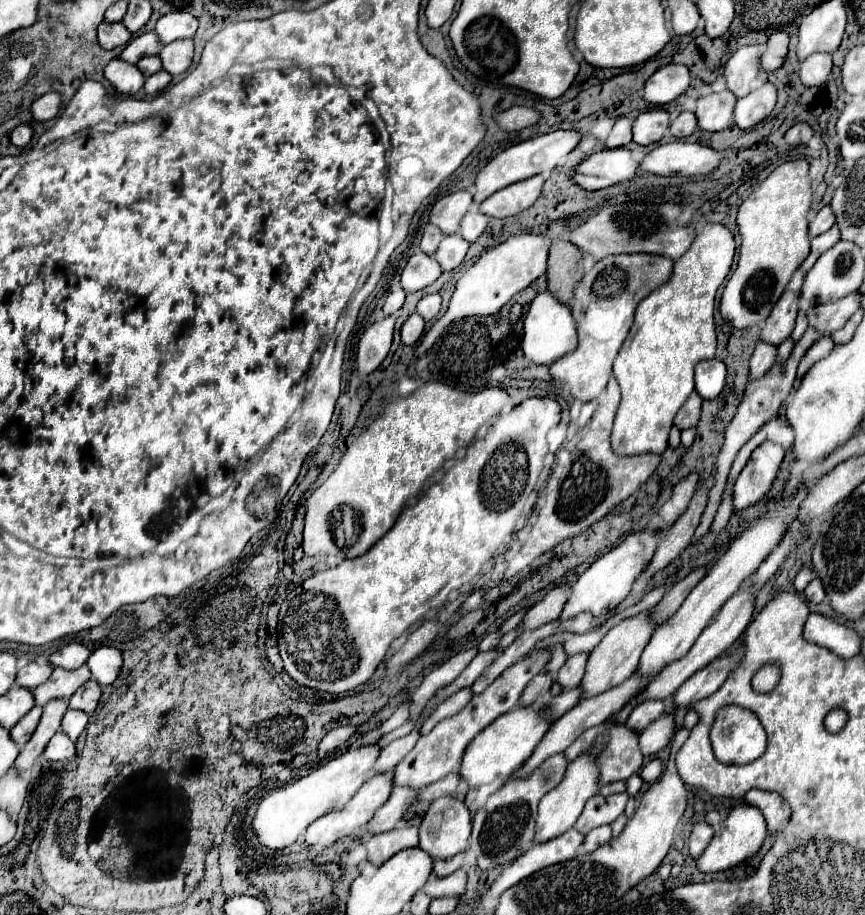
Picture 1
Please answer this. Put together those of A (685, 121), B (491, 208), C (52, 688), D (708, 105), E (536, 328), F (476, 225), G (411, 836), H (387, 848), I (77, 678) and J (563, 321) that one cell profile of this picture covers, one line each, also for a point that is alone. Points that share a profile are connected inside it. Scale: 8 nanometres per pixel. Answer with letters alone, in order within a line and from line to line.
A
B
C I
D
E J
F
G H

